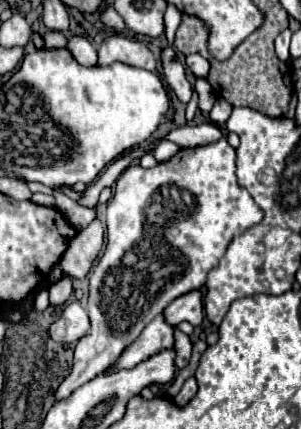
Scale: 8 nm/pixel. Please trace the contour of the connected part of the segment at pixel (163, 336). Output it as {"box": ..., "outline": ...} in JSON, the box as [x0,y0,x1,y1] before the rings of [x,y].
{"box":[109,314,175,372],"outline":[[[159,314],[145,326],[141,336],[121,354],[121,360],[113,368],[109,368],[109,372],[117,368],[133,368],[141,360],[153,356],[155,352],[163,348],[171,348],[173,340],[175,340],[175,326],[171,326],[165,320],[165,316]]]}

